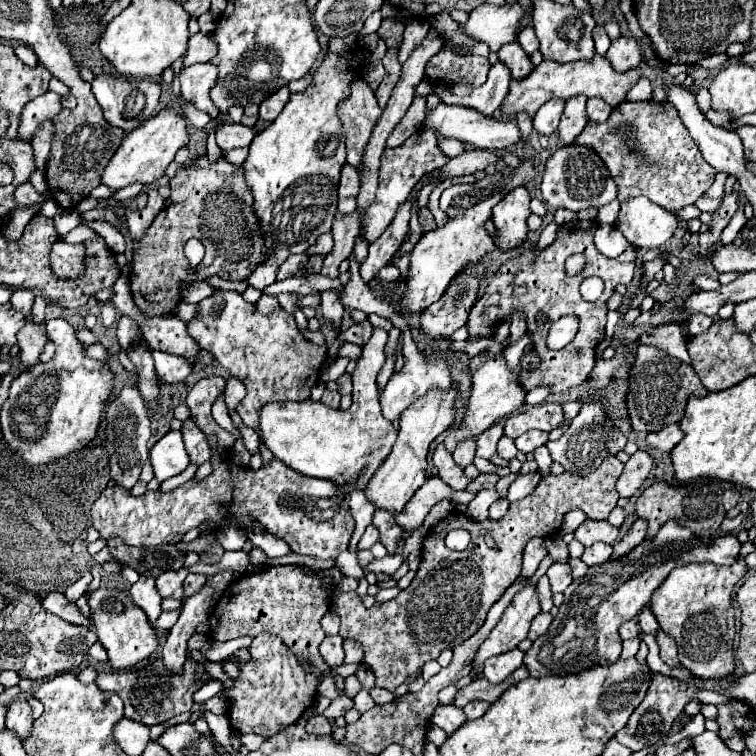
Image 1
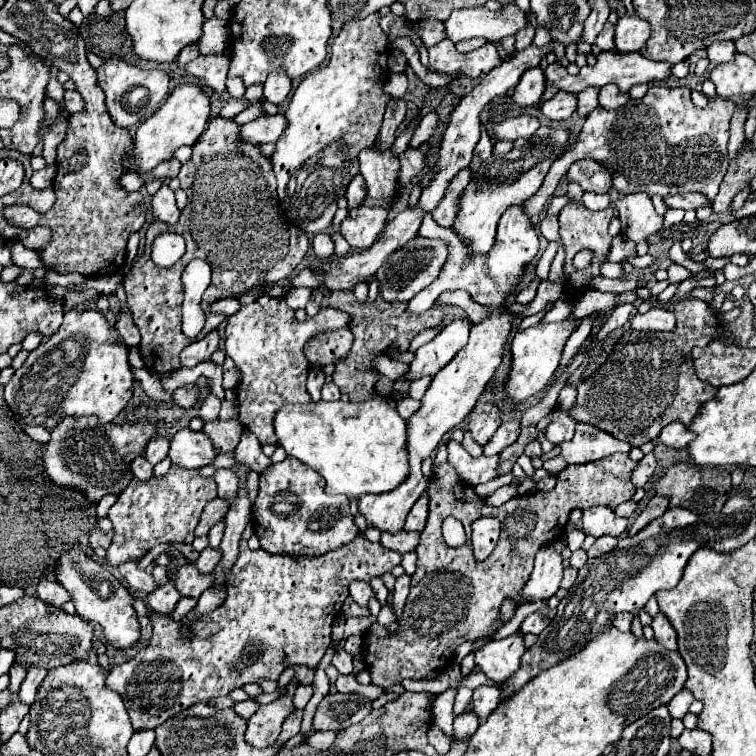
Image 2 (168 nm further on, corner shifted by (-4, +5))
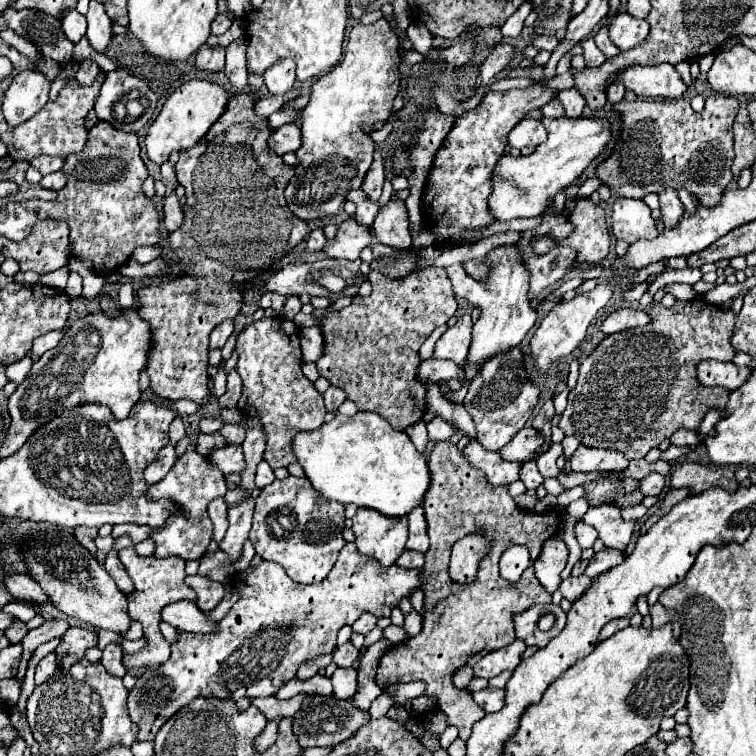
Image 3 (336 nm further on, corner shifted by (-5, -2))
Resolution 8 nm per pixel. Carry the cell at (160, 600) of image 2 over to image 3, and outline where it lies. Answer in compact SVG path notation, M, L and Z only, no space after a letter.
M180 600L162 610L162 620L182 632L216 632L216 622L210 620L194 602Z

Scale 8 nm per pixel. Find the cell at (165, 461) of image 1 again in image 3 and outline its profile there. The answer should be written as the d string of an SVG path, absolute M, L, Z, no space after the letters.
M226 446L220 450L214 450L212 456L208 456L208 462L216 468L220 468L224 474L230 472L240 472L244 470L244 454L242 454L242 446Z

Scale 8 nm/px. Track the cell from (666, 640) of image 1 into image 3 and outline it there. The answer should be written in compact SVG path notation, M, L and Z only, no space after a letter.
M656 602L654 606L650 606L650 616L652 616L652 626L654 626L654 628L660 628L660 626L664 626L666 622L670 622L670 612L668 612L668 608L660 606L658 602Z

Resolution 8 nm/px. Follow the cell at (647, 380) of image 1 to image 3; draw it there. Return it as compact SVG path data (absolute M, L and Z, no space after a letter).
M706 300L676 302L672 308L654 304L646 310L652 318L648 326L606 336L580 364L576 388L568 396L568 406L560 414L558 426L566 436L576 436L584 446L620 450L628 460L644 458L650 448L670 438L678 428L698 430L700 420L710 408L724 408L728 392L724 388L706 388L696 378L696 366L702 360L732 360L736 350L730 346L736 314L722 310Z

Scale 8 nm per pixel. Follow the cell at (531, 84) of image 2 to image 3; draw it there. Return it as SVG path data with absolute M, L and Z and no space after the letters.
M554 98L550 104L546 104L546 106L540 108L540 110L542 110L544 116L550 116L550 118L560 118L560 116L564 116L564 108L560 106L560 100L558 100L558 98Z

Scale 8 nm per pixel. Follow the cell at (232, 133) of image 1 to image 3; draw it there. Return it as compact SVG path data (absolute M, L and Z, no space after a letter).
M284 124L278 130L274 130L274 134L268 140L268 146L276 152L276 154L288 154L288 152L296 152L302 146L302 138L300 138L300 126L296 124Z

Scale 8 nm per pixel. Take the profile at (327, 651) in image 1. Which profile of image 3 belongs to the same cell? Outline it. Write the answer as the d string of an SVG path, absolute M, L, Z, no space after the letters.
M336 668L336 672L332 674L332 686L334 692L332 696L338 700L348 700L356 694L356 670L354 668Z

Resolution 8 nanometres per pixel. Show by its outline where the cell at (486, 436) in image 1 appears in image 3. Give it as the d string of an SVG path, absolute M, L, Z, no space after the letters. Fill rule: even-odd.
M526 426L500 450L500 454L504 460L528 462L528 460L536 460L542 454L542 446L544 446L544 436L532 426ZM528 454L536 454L536 456L528 456Z

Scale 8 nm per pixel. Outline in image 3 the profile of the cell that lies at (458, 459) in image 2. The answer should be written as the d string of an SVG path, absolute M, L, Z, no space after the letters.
M470 440L470 444L462 452L470 464L478 470L482 470L492 486L504 486L518 480L520 462L508 462L500 458L500 452L488 452L478 440Z

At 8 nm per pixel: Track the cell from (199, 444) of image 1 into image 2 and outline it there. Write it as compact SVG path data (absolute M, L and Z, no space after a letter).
M217 419L217 421L205 423L201 431L211 439L211 443L215 443L215 451L231 453L239 443L243 427L241 427L241 423L237 419L233 419L233 421Z

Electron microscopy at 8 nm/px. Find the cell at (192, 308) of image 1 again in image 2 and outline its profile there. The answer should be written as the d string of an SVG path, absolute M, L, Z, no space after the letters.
M227 298L210 305L210 311L215 314L231 316L239 310L240 303L236 298Z

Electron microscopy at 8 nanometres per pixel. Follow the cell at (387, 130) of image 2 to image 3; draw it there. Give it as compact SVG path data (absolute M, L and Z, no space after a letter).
M376 152L374 162L372 162L372 166L370 166L370 170L364 178L362 190L364 190L366 196L370 196L374 202L378 202L382 186L384 186L384 160L382 160L382 154Z

